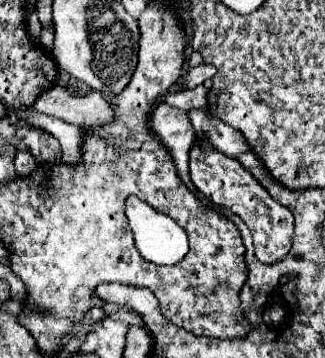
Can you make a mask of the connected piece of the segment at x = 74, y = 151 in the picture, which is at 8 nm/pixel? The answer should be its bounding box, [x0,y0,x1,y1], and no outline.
[17,110,83,166]

